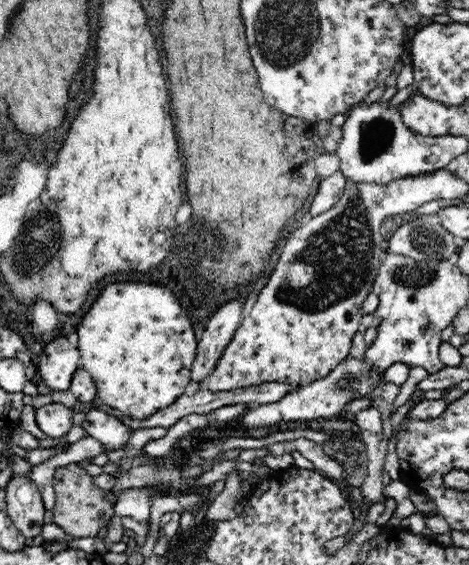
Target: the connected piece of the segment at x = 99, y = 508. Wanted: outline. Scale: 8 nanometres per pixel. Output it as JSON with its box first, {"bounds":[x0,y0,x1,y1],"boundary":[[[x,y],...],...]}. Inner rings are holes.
{"bounds":[52,463,115,538],"boundary":[[[70,463],[58,467],[52,475],[56,493],[53,512],[53,523],[63,528],[75,538],[96,537],[100,528],[107,524],[115,514],[113,505],[106,499],[107,490],[94,484],[94,478],[79,463]]]}

